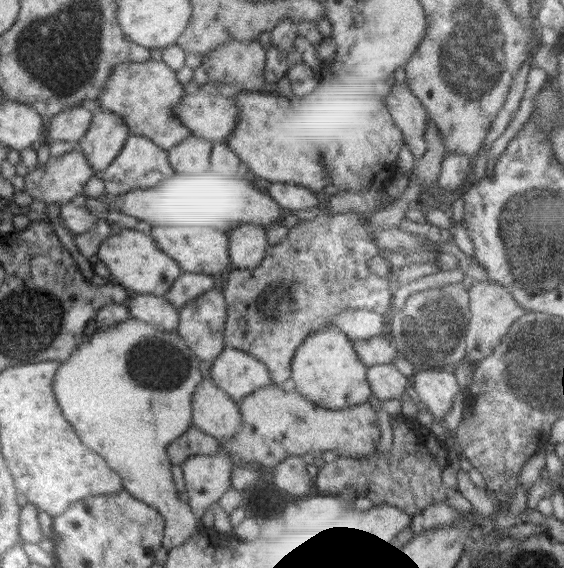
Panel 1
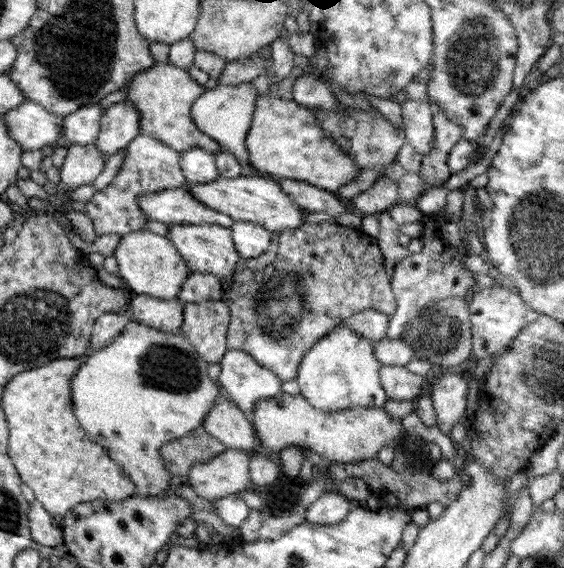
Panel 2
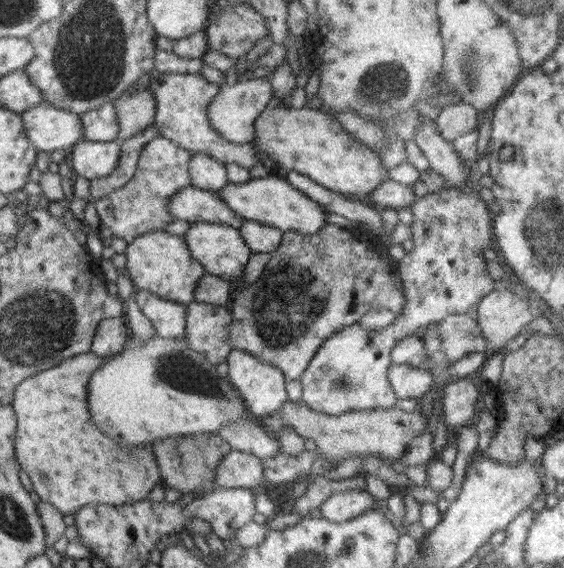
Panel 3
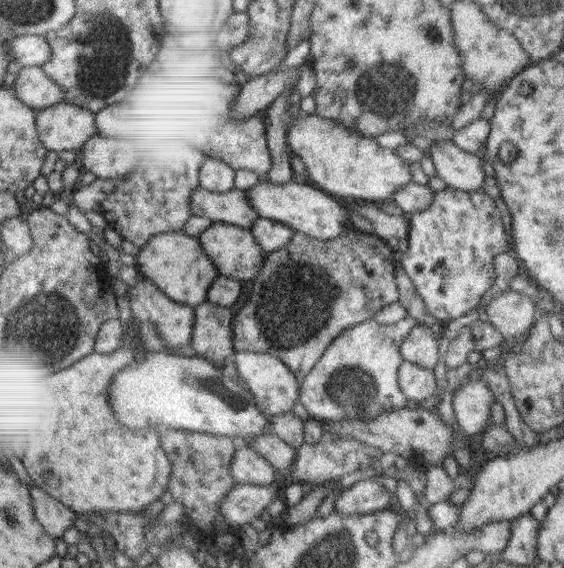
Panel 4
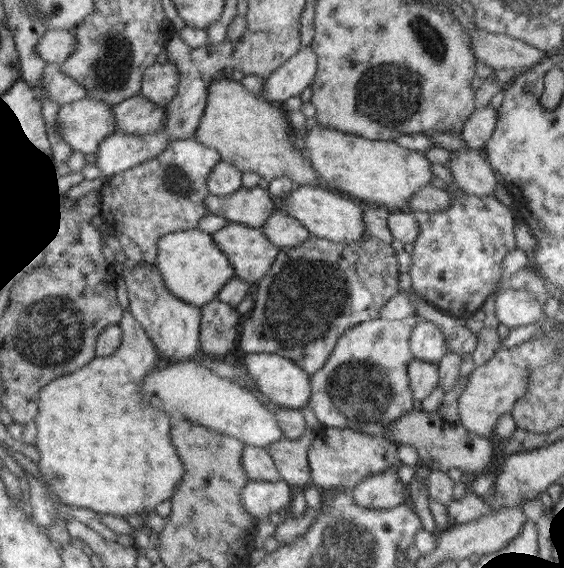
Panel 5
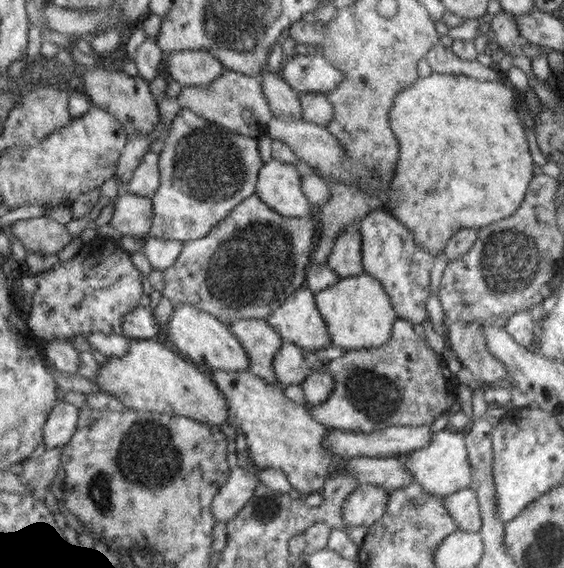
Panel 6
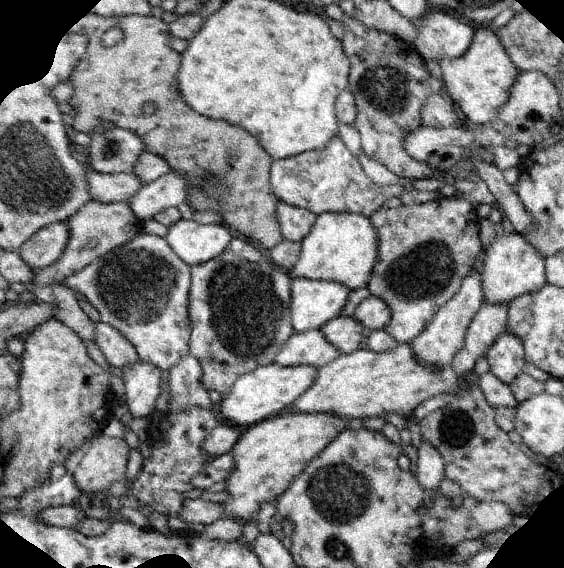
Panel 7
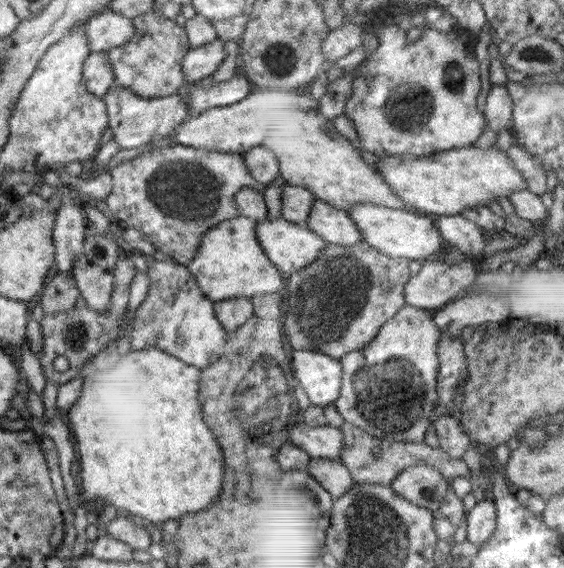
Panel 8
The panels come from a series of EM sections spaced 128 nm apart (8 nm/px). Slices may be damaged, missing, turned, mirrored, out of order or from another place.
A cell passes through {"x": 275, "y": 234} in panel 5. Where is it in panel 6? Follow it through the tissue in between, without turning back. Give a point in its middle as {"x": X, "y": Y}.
{"x": 260, "y": 341}

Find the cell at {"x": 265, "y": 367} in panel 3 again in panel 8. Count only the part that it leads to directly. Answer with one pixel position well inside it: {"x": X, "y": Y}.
{"x": 322, "y": 376}

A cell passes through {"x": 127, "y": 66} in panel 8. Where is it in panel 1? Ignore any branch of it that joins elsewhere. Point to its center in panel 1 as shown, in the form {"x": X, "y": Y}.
{"x": 63, "y": 50}

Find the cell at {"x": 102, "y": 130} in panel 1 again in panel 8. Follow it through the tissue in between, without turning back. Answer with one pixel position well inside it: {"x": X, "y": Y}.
{"x": 200, "y": 63}

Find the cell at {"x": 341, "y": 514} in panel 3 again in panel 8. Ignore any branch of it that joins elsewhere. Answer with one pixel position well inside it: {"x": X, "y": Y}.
{"x": 423, "y": 485}

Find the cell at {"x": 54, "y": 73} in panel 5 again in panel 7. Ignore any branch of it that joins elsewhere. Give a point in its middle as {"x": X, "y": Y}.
{"x": 563, "y": 269}

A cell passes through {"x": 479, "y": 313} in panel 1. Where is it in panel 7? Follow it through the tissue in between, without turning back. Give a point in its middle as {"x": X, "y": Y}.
{"x": 104, "y": 463}

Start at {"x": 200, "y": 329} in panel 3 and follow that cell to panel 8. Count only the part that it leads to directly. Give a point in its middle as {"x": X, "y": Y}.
{"x": 233, "y": 313}

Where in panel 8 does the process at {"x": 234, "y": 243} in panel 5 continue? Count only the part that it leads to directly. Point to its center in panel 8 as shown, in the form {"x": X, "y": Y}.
{"x": 291, "y": 247}

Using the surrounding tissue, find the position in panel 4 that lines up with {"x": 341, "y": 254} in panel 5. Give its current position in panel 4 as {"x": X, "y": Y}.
{"x": 341, "y": 254}

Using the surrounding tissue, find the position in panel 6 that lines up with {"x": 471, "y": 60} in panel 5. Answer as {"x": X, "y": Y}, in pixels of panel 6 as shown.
{"x": 68, "y": 484}

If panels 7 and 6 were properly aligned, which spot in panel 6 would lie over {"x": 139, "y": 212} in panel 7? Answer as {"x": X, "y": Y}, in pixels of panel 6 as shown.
{"x": 260, "y": 125}

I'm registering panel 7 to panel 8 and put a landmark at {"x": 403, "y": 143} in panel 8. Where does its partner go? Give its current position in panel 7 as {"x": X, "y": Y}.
{"x": 309, "y": 468}

